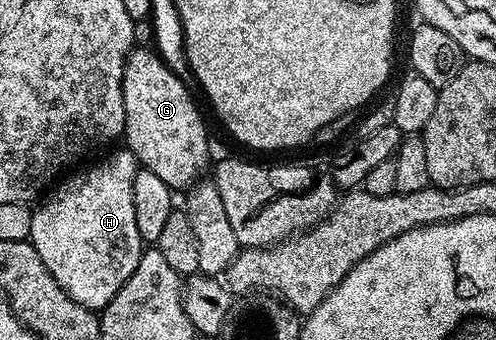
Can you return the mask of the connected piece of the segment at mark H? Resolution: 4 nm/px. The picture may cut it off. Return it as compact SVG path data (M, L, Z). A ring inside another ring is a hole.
M121 147L118 153L95 162L90 169L78 168L73 171L78 173L70 172L56 186L57 194L50 201L42 200L33 209L29 240L33 242L35 251L39 251L43 267L51 271L55 283L59 283L59 287L63 287L63 291L67 291L67 295L71 295L75 303L94 311L104 309L107 303L111 303L111 299L115 299L119 287L123 287L123 283L131 279L131 271L135 271L143 252L139 227L135 227L133 194L133 180L138 168L137 156L127 147Z

